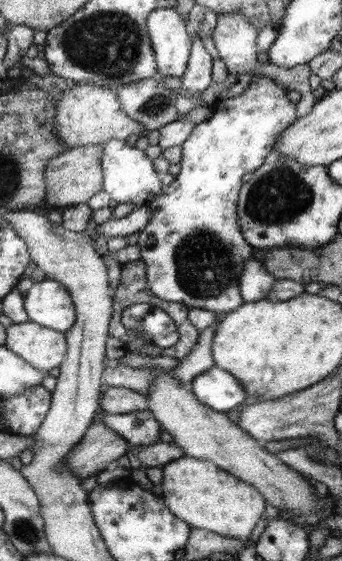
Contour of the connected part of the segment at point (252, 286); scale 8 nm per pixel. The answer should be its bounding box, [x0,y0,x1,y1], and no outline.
[239,258,275,302]

